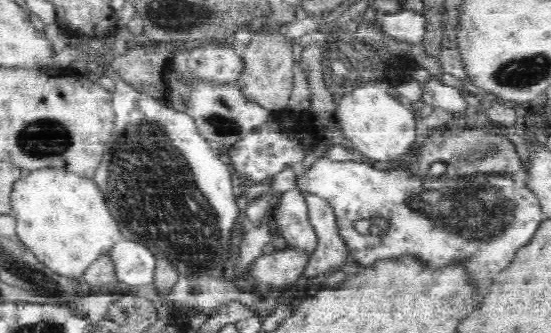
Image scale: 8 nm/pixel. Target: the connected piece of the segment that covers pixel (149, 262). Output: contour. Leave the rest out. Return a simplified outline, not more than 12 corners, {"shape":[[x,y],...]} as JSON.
{"shape":[[122,238],[108,252],[117,281],[153,282],[156,256]]}

